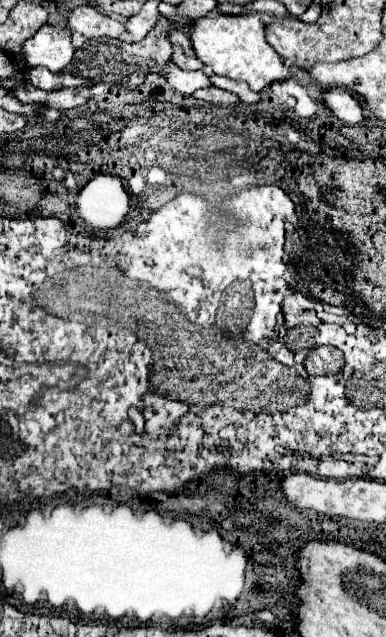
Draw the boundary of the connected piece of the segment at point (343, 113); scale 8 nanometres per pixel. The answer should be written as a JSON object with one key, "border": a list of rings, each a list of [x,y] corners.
{"border":[[[331,89],[323,97],[323,101],[329,105],[329,109],[335,113],[335,117],[345,125],[357,125],[365,119],[361,103],[341,89]]]}

